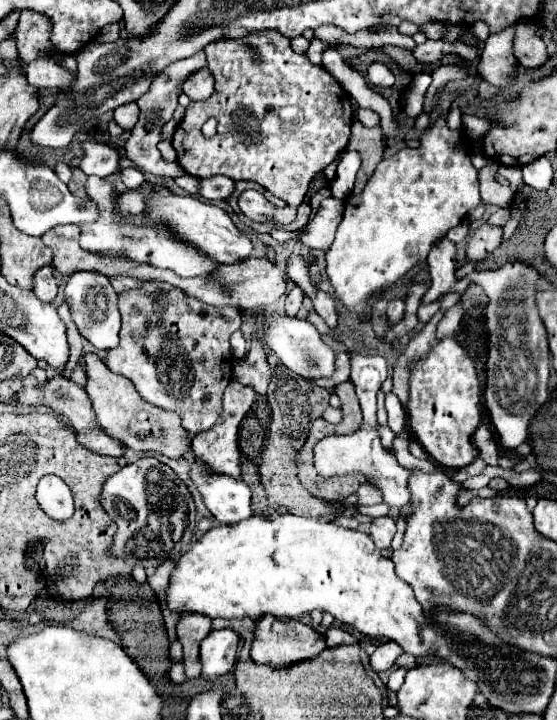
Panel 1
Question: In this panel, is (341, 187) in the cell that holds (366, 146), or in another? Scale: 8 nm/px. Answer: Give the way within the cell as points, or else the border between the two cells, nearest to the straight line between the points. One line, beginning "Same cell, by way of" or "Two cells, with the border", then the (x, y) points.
Two cells, with the border (346, 150), (356, 150), (357, 152), (359, 152), (362, 158), (362, 164), (356, 177), (356, 182), (352, 191), (352, 196)

